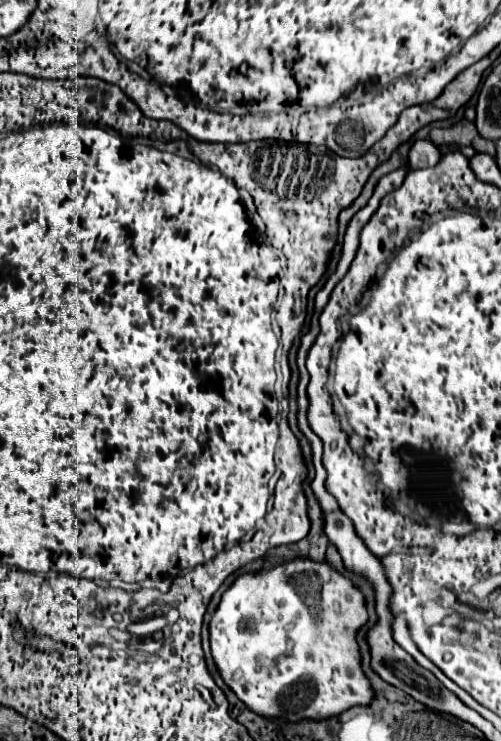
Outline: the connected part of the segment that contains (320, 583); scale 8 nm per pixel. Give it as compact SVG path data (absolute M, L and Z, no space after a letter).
M296 557L272 569L244 573L226 589L210 619L210 651L224 683L252 713L266 719L286 719L288 723L302 719L322 721L338 717L352 707L368 705L374 699L370 679L362 673L360 647L356 643L356 635L366 621L366 597L348 577L338 573L328 561Z

